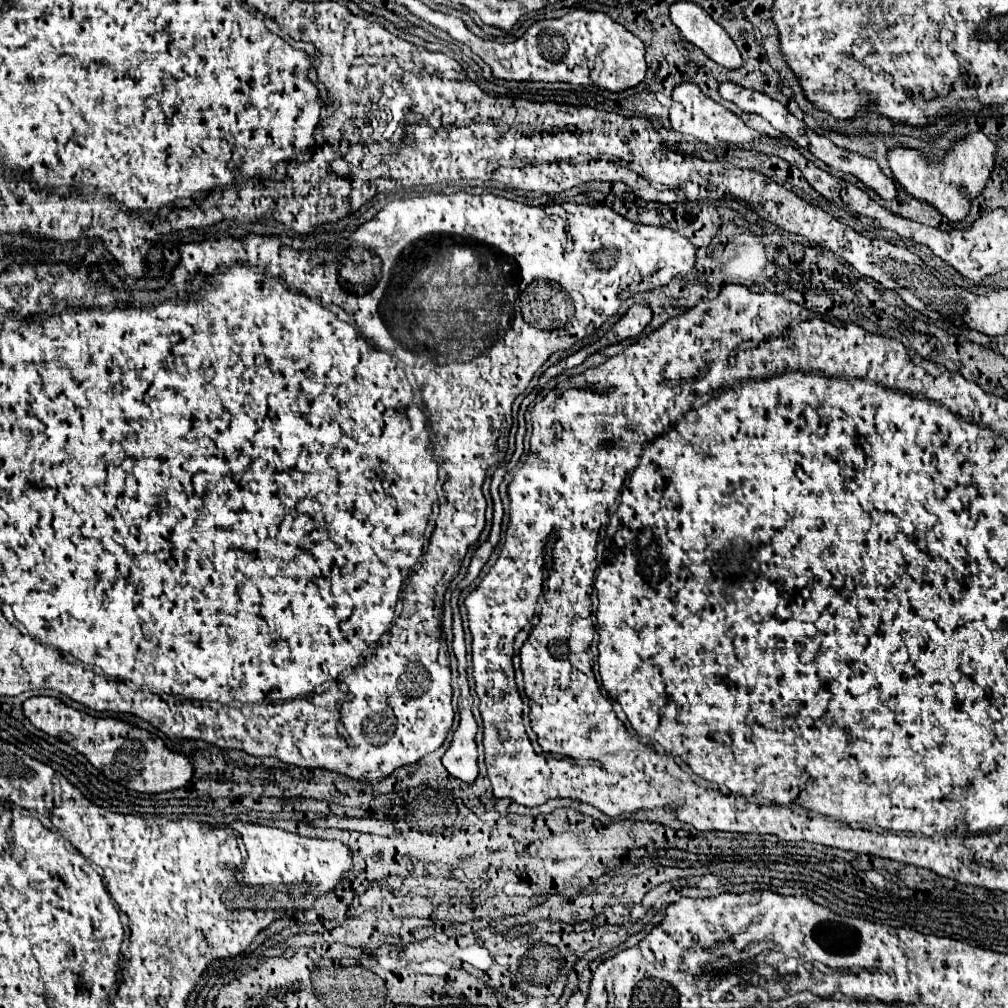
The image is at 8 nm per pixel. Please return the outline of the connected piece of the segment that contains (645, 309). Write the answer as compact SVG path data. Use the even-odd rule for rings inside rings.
M633 304L627 314L611 326L611 340L621 342L625 338L635 338L643 332L643 328L651 322L651 306L649 304Z

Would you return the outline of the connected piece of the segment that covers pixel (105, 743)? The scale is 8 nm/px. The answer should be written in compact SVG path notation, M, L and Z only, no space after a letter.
M33 696L25 700L23 714L37 730L73 746L95 768L99 768L105 778L119 782L129 790L161 794L185 786L193 776L191 758L187 758L185 754L169 752L159 736L137 726L129 726L117 718L95 718L85 712L73 710L51 696Z

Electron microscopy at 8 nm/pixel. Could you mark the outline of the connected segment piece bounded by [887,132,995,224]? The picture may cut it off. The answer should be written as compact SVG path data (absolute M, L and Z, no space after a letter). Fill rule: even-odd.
M971 132L945 154L943 162L931 162L925 154L907 148L889 150L887 158L895 182L901 184L907 194L937 208L937 212L947 216L947 220L959 224L969 214L971 202L981 194L993 172L995 144L983 132Z

